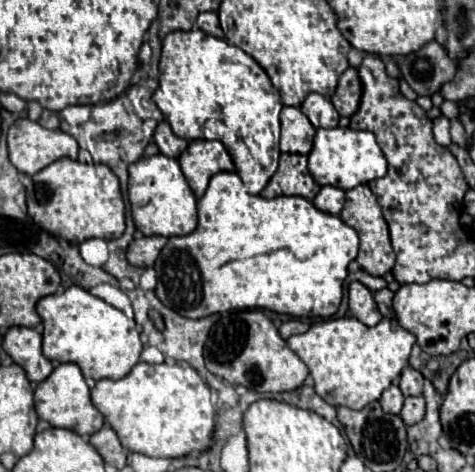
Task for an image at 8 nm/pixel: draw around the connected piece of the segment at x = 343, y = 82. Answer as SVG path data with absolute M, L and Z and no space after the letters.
M348 68L338 82L338 88L332 96L332 104L340 116L352 116L358 110L358 102L362 96L362 84L358 80L356 68Z

